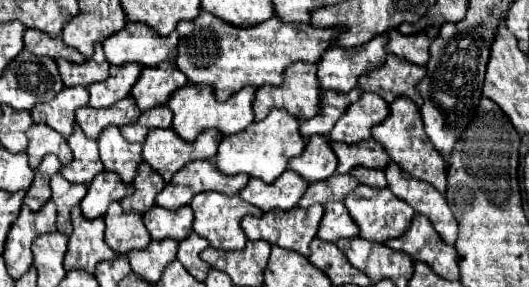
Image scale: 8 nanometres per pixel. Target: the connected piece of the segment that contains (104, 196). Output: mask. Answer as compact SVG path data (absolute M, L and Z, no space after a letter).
M103 170L89 184L89 192L81 202L81 210L85 218L99 218L105 214L111 202L121 200L125 194L133 194L133 184L125 184L119 174Z

